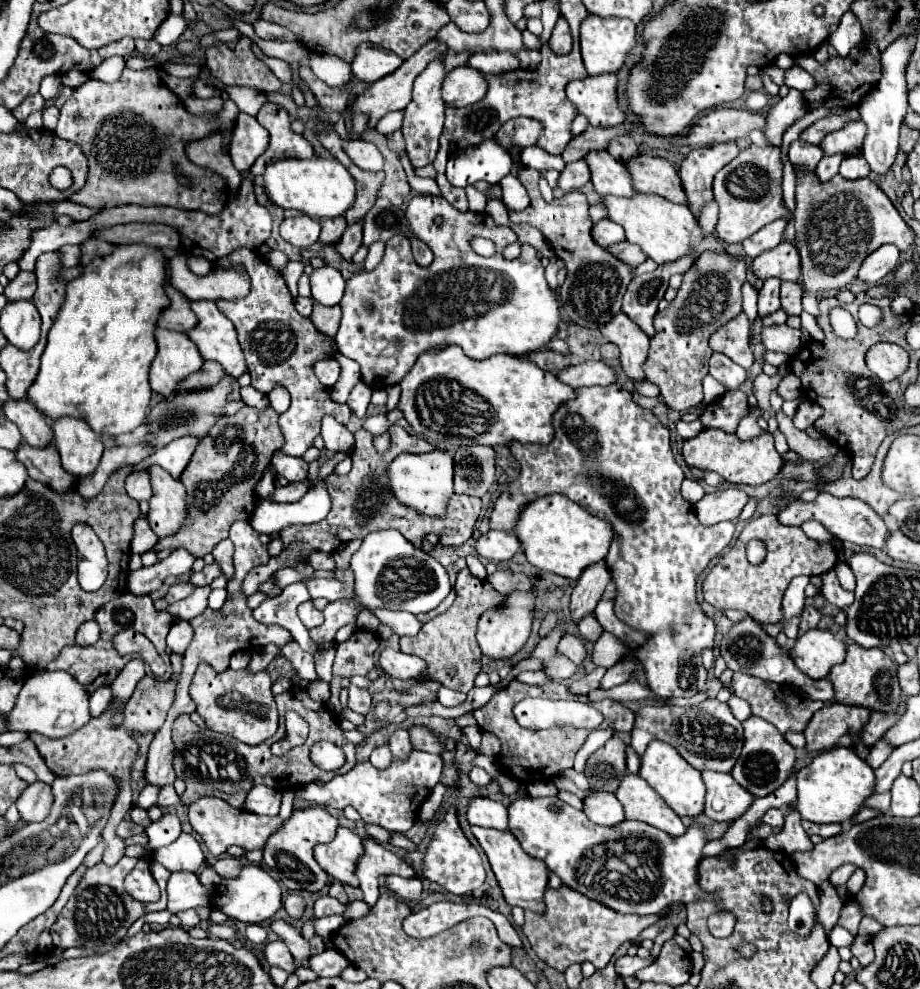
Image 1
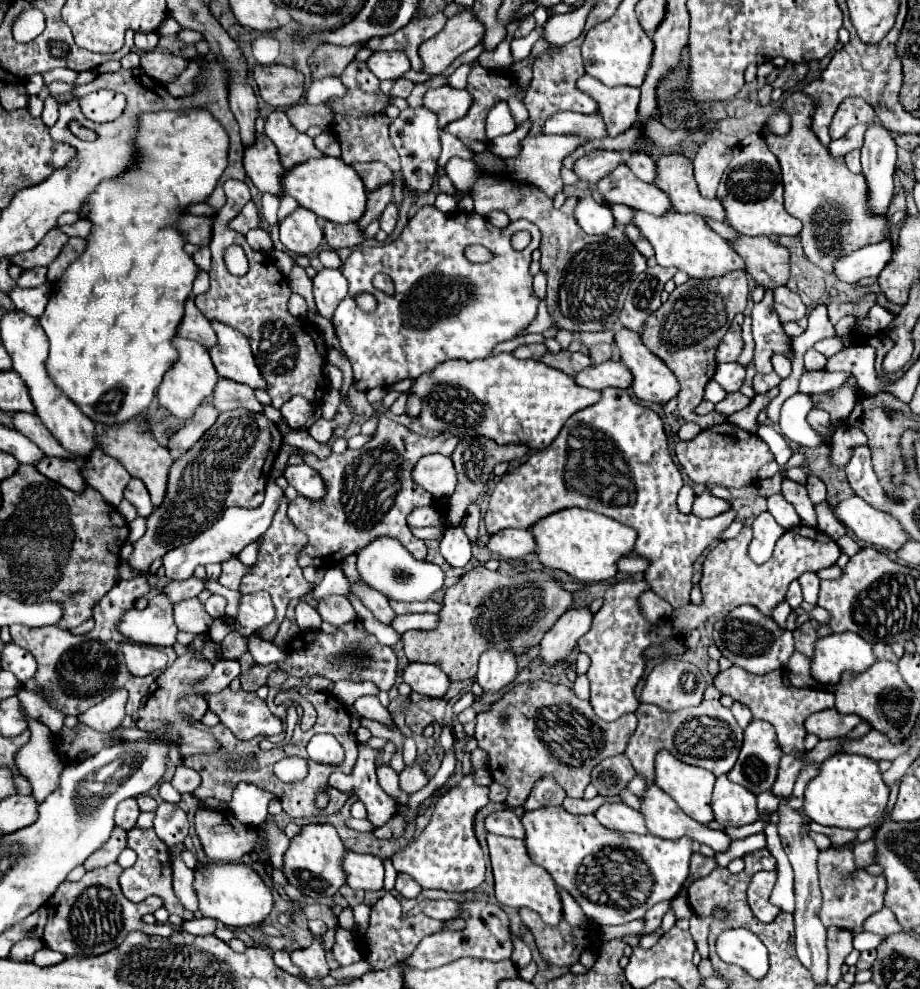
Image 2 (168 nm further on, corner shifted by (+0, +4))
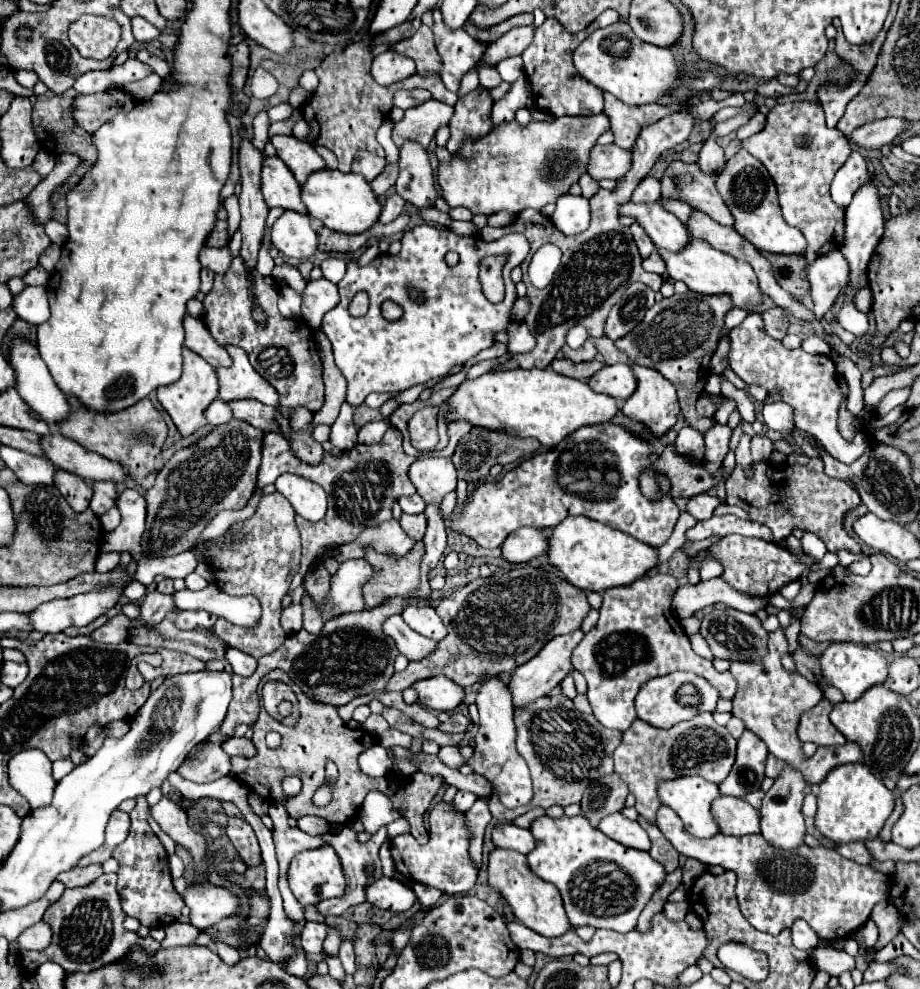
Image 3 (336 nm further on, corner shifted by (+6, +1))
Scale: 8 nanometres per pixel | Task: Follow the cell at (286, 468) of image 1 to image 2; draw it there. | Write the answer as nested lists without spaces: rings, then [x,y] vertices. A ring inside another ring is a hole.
[[[298,464],[298,466],[288,466],[284,472],[284,478],[288,480],[288,484],[292,488],[296,488],[296,492],[308,500],[316,500],[320,502],[326,496],[326,486],[320,478],[320,474],[306,466],[306,464]]]

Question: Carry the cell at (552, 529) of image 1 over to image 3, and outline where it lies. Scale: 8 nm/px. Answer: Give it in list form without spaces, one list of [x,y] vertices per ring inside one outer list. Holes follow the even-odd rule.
[[[568,517],[552,527],[548,537],[548,563],[564,573],[566,581],[582,591],[606,591],[610,587],[622,587],[634,583],[648,569],[656,567],[658,553],[654,547],[644,545],[608,525],[590,521],[588,517]]]

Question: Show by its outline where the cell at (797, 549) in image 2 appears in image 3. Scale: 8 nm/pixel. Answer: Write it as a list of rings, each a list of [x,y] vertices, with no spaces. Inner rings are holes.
[[[726,535],[724,539],[718,539],[710,547],[710,555],[724,567],[722,579],[734,587],[736,591],[750,595],[750,597],[770,597],[778,593],[784,585],[798,581],[800,575],[812,565],[810,555],[798,557],[790,549],[772,543],[772,541],[762,541],[762,539],[748,539],[742,535]]]

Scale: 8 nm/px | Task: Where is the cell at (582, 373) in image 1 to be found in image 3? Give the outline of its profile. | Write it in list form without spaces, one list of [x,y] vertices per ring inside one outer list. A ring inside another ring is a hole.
[[[628,363],[604,365],[592,379],[588,379],[590,387],[598,393],[606,393],[614,399],[628,399],[636,389],[636,377]]]

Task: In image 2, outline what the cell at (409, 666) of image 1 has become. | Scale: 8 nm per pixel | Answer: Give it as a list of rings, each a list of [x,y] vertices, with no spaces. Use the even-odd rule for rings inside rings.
[[[408,664],[404,668],[404,682],[408,682],[414,692],[428,696],[428,698],[436,698],[436,700],[442,700],[450,688],[450,678],[434,664]]]

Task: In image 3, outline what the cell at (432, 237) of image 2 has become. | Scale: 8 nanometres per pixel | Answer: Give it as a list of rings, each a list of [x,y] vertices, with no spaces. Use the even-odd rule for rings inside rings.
[[[422,223],[404,233],[402,251],[398,255],[382,253],[364,267],[358,265],[358,259],[350,259],[346,275],[338,283],[340,303],[322,319],[322,331],[332,343],[336,365],[348,381],[346,401],[352,407],[358,407],[370,393],[396,393],[432,381],[492,347],[496,343],[494,335],[508,331],[512,323],[512,305],[518,295],[510,271],[526,259],[528,251],[528,239],[520,233],[510,233],[486,243],[480,235],[462,237],[452,229]],[[448,251],[460,255],[458,265],[450,267],[446,263],[444,257]],[[500,253],[510,253],[502,271],[506,297],[502,303],[494,305],[480,289],[478,265],[486,255]],[[410,289],[422,291],[424,301],[414,301]],[[358,291],[370,295],[370,307],[364,317],[352,317],[348,311],[348,305]],[[386,299],[392,299],[404,309],[404,315],[398,321],[386,321],[382,317],[380,305]]]

